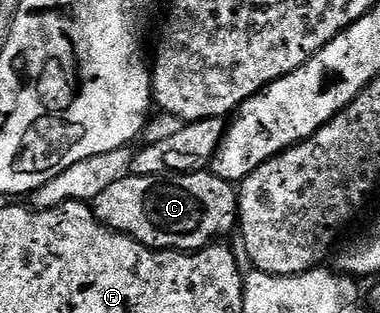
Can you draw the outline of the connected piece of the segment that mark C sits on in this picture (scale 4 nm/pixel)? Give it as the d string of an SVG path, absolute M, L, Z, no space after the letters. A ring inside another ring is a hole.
M214 171L160 175L122 177L113 187L105 187L93 202L95 218L108 229L123 233L160 251L194 251L205 249L208 245L223 239L226 233L235 233L239 219L239 194L230 181L221 179Z

